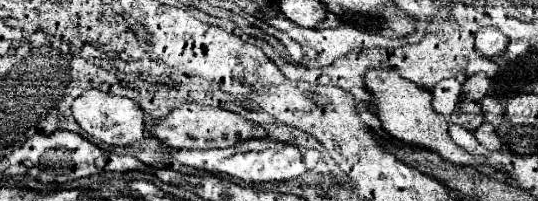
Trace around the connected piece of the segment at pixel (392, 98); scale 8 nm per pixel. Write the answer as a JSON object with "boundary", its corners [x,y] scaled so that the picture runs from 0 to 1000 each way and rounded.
{"boundary":[[[691,343],[680,363],[680,433],[691,463],[691,512],[703,532],[703,592],[710,602],[710,632],[736,692],[773,721],[796,751],[814,761],[829,801],[844,821],[896,821],[907,831],[907,791],[896,771],[874,771],[862,741],[855,741],[840,682],[833,672],[833,602],[807,552],[803,532],[803,463],[788,433],[777,433],[773,413],[747,393],[732,353],[717,343]]]}

